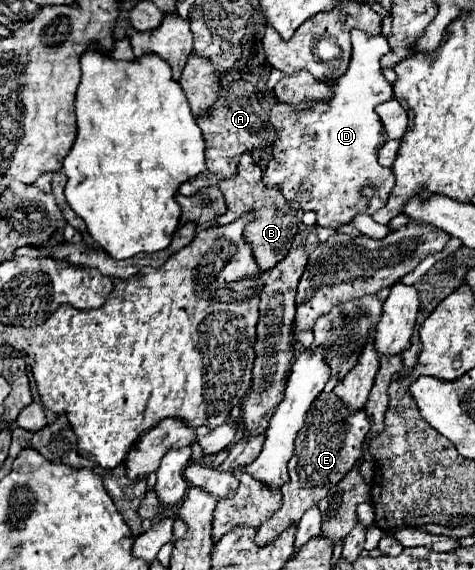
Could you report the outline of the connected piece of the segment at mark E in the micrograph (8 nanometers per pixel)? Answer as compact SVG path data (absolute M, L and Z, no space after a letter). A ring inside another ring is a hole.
M322 391L312 407L306 413L306 425L300 429L296 437L296 449L290 461L290 479L282 487L282 505L278 511L270 515L264 525L256 531L256 545L266 545L274 537L282 533L284 527L298 523L302 513L314 505L318 505L320 497L328 493L330 487L334 487L362 457L362 441L370 431L370 423L366 417L366 411L350 411L344 401L334 395L334 391L326 393Z

